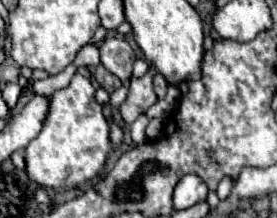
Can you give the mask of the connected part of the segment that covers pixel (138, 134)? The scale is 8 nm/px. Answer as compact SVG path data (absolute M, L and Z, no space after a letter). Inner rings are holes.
M146 114L138 116L138 120L132 124L132 138L134 138L136 144L142 144L146 140L146 134L144 134L146 126L148 126L148 116Z

